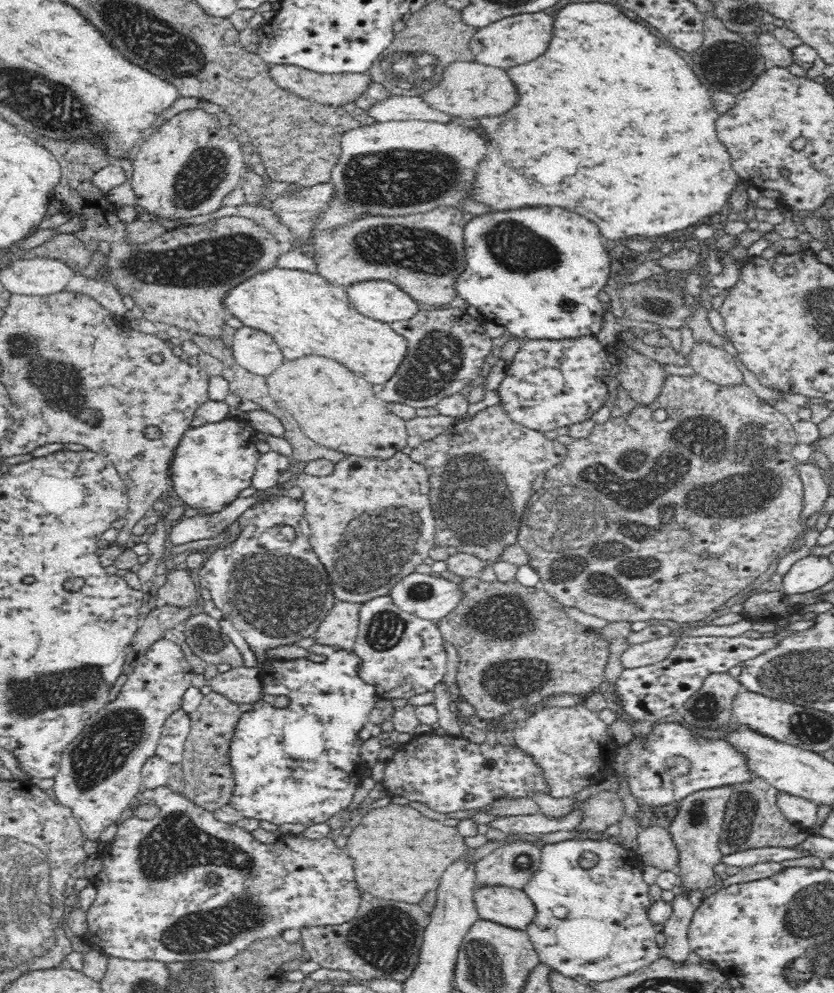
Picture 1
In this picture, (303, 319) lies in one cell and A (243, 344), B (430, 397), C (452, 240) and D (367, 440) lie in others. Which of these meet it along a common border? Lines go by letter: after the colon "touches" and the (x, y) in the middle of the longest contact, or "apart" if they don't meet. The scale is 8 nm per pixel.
A: touches (268, 335)
B: touches (402, 360)
C: touches (329, 281)
D: touches (335, 361)

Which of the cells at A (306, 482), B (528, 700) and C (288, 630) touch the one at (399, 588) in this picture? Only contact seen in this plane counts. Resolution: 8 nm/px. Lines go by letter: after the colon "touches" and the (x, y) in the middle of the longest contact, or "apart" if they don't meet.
A: touches (399, 581)
B: touches (455, 606)
C: apart

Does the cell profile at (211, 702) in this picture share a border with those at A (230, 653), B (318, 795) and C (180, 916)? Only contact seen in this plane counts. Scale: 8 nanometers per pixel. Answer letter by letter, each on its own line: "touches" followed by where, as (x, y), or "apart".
A: apart
B: touches (229, 758)
C: touches (196, 804)

